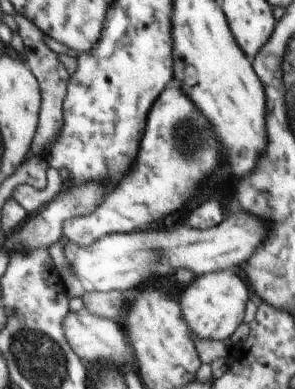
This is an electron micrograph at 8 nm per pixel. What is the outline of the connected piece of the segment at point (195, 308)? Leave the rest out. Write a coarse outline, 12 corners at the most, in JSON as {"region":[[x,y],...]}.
{"region":[[240,270],[208,272],[179,294],[201,340],[229,339],[249,290]]}

